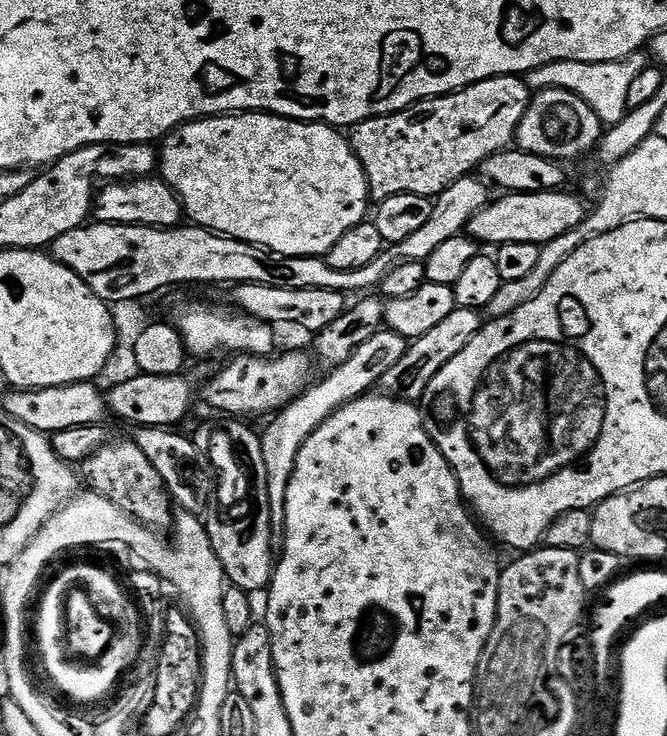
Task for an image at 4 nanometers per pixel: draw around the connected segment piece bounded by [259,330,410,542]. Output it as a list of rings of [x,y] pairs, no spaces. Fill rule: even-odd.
[[[381,330],[376,332],[342,366],[331,369],[326,378],[313,383],[297,400],[292,400],[267,421],[264,432],[259,433],[262,446],[262,466],[266,466],[266,498],[270,498],[270,518],[272,519],[272,539],[280,542],[284,539],[286,522],[286,490],[290,486],[290,474],[298,462],[298,450],[306,446],[306,438],[330,418],[342,406],[354,402],[360,396],[367,396],[379,385],[382,374],[390,369],[406,354],[410,341],[402,334]]]

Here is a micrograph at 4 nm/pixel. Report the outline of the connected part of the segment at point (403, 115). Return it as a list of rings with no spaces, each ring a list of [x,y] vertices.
[[[519,75],[495,76],[477,84],[467,84],[459,92],[419,100],[412,107],[393,112],[391,116],[363,120],[351,129],[350,143],[368,179],[369,197],[379,202],[394,198],[394,194],[439,196],[454,182],[475,173],[486,158],[505,151],[515,141],[516,131],[532,98],[533,93],[528,91]]]

